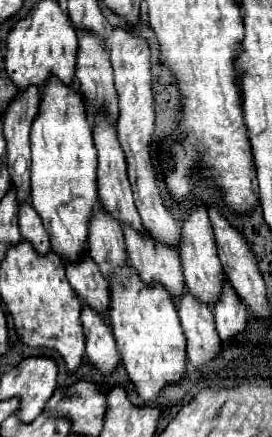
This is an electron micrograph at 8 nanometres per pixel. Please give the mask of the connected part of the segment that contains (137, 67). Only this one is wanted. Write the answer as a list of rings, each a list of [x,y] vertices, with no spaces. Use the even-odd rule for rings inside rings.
[[[115,27],[109,33],[107,47],[111,51],[111,65],[115,71],[115,89],[119,95],[119,119],[117,119],[117,133],[121,147],[127,157],[129,167],[129,181],[135,197],[137,211],[145,229],[165,245],[179,243],[179,225],[169,213],[161,189],[159,189],[159,175],[153,165],[153,131],[155,131],[155,99],[151,91],[151,47],[147,39],[137,37],[129,27]]]

